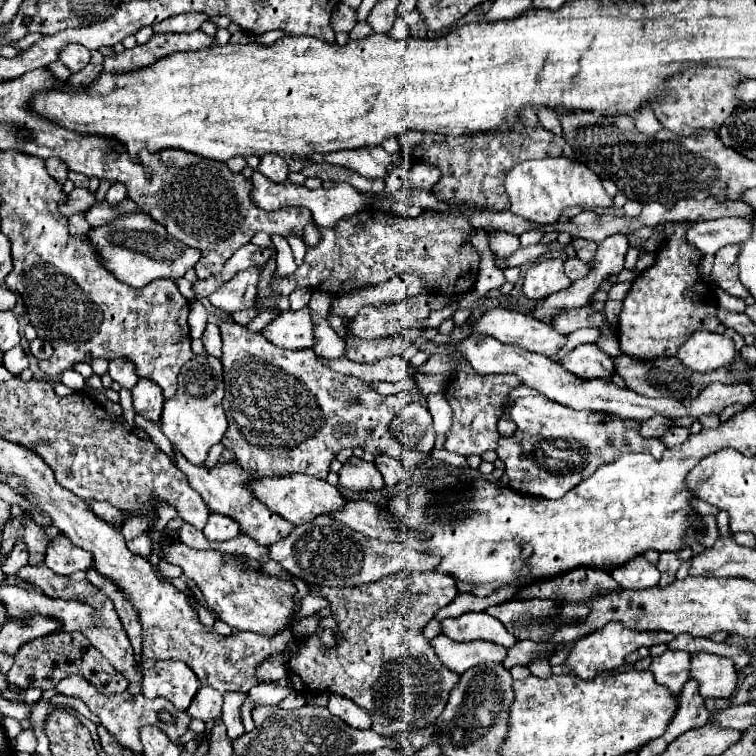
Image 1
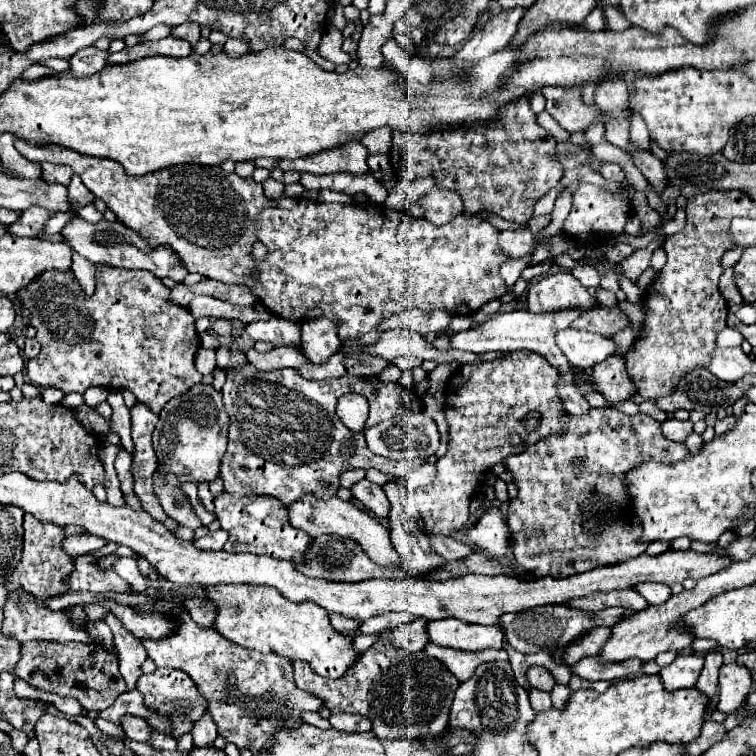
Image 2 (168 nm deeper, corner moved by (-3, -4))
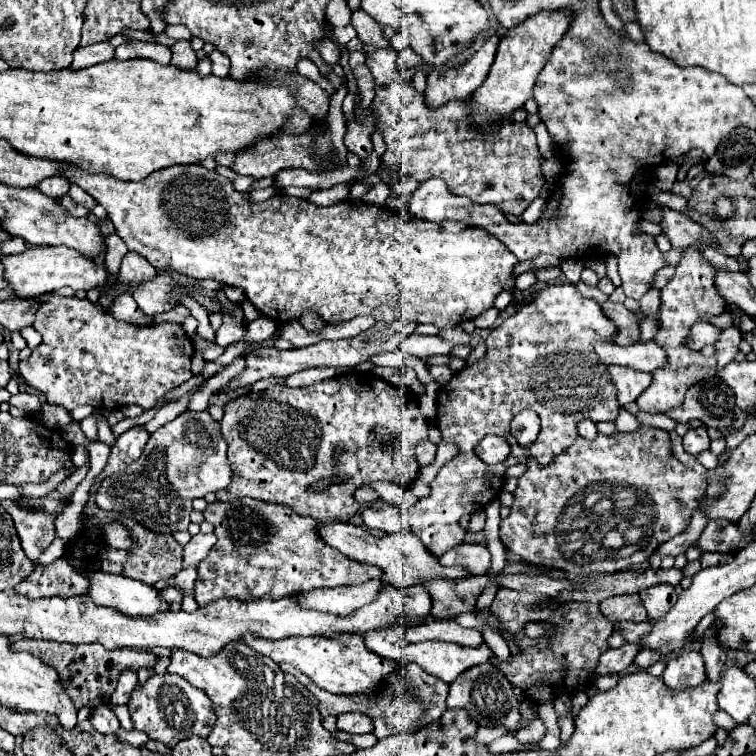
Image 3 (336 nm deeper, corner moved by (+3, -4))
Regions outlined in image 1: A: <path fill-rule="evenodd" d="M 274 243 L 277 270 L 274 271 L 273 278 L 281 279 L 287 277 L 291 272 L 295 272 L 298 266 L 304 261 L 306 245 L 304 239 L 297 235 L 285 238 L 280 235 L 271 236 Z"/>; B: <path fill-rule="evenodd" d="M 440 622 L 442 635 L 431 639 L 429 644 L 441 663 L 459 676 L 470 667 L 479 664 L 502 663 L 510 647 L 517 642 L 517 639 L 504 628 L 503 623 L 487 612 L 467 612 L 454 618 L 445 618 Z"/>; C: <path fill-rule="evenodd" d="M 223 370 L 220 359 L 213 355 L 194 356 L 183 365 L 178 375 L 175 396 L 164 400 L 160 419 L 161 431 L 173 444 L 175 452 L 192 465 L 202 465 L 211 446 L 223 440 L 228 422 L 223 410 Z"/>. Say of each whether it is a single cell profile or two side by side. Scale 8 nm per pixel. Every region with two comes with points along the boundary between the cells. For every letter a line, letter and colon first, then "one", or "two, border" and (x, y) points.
A: two, border (287, 238), (286, 241), (292, 252), (294, 262), (298, 265)
B: two, border (442, 635), (444, 634), (459, 642), (479, 639), (490, 640), (508, 649)
C: one

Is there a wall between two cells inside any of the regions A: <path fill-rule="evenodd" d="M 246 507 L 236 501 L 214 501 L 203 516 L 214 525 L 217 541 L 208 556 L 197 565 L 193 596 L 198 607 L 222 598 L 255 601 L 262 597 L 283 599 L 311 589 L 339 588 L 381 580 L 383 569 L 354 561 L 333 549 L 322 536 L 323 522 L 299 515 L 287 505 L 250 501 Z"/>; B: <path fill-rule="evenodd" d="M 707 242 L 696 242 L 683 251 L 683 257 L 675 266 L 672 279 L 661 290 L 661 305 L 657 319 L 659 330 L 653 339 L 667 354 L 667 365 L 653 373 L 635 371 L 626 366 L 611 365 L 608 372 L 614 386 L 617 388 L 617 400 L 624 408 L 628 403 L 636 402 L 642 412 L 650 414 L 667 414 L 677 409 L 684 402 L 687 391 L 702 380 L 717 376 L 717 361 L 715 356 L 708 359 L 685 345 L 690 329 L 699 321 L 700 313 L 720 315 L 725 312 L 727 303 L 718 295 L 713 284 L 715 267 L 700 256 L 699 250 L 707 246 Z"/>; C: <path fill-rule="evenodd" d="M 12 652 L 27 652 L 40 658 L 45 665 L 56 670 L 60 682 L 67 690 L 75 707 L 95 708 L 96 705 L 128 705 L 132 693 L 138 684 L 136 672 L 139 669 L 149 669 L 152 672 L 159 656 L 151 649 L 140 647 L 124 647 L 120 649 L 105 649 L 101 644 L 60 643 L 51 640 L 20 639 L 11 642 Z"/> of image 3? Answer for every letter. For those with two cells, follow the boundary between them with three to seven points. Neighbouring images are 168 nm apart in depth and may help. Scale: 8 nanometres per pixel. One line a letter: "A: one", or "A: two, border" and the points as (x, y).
A: one
B: two, border (652, 373), (651, 382), (635, 399), (636, 401)
C: two, border (135, 672), (126, 670), (118, 678), (115, 688), (108, 698), (109, 702)

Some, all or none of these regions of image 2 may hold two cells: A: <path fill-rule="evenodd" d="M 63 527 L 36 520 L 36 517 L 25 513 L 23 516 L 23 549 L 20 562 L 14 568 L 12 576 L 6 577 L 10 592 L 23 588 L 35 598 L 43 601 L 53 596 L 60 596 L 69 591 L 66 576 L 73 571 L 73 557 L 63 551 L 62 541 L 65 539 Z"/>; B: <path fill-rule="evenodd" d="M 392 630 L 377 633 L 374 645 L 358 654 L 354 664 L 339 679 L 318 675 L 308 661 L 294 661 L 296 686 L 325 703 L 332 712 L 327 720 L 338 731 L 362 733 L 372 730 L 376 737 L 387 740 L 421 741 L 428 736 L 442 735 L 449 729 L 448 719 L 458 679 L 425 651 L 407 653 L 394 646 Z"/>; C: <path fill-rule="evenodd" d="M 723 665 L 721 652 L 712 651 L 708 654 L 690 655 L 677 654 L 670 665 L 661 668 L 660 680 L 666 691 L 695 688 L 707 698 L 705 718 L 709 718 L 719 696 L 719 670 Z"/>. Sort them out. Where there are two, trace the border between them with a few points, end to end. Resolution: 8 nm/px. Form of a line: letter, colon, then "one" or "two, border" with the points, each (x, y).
A: one
B: two, border (332, 714), (342, 711), (363, 715), (370, 721), (371, 729)
C: two, border (704, 654), (704, 662), (693, 687)

